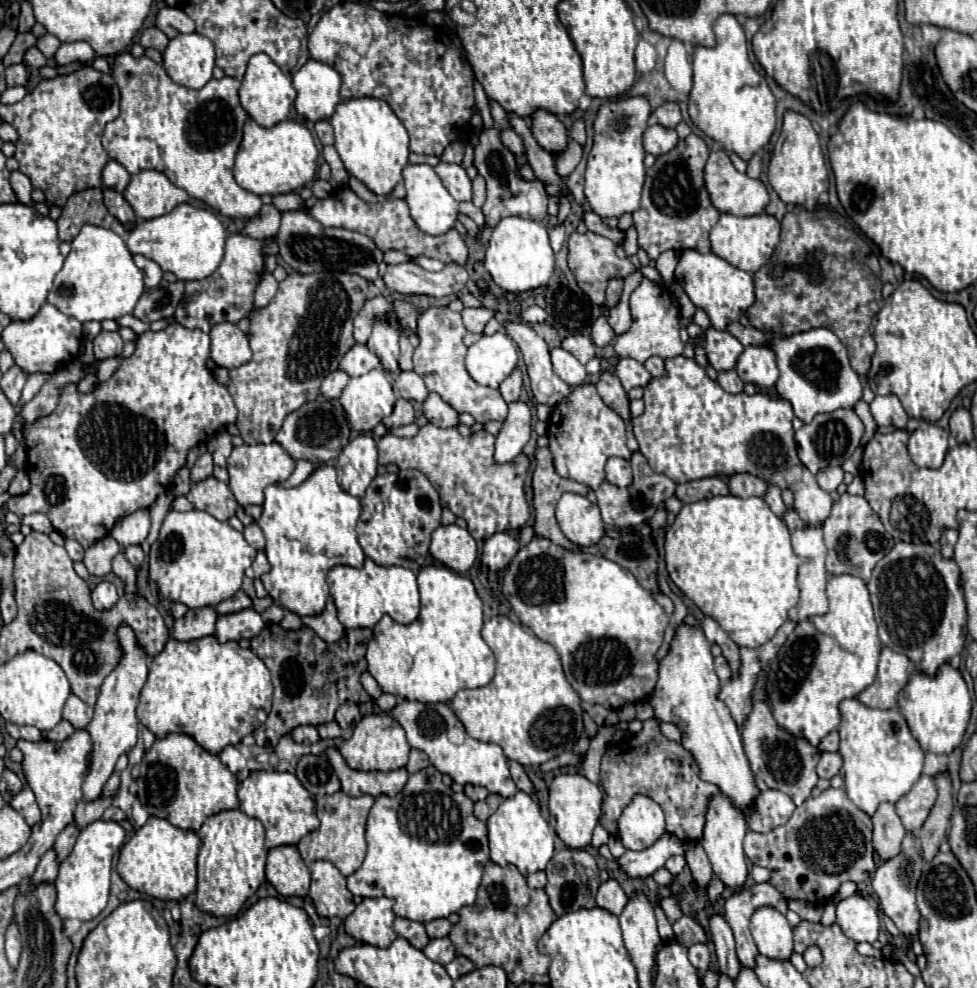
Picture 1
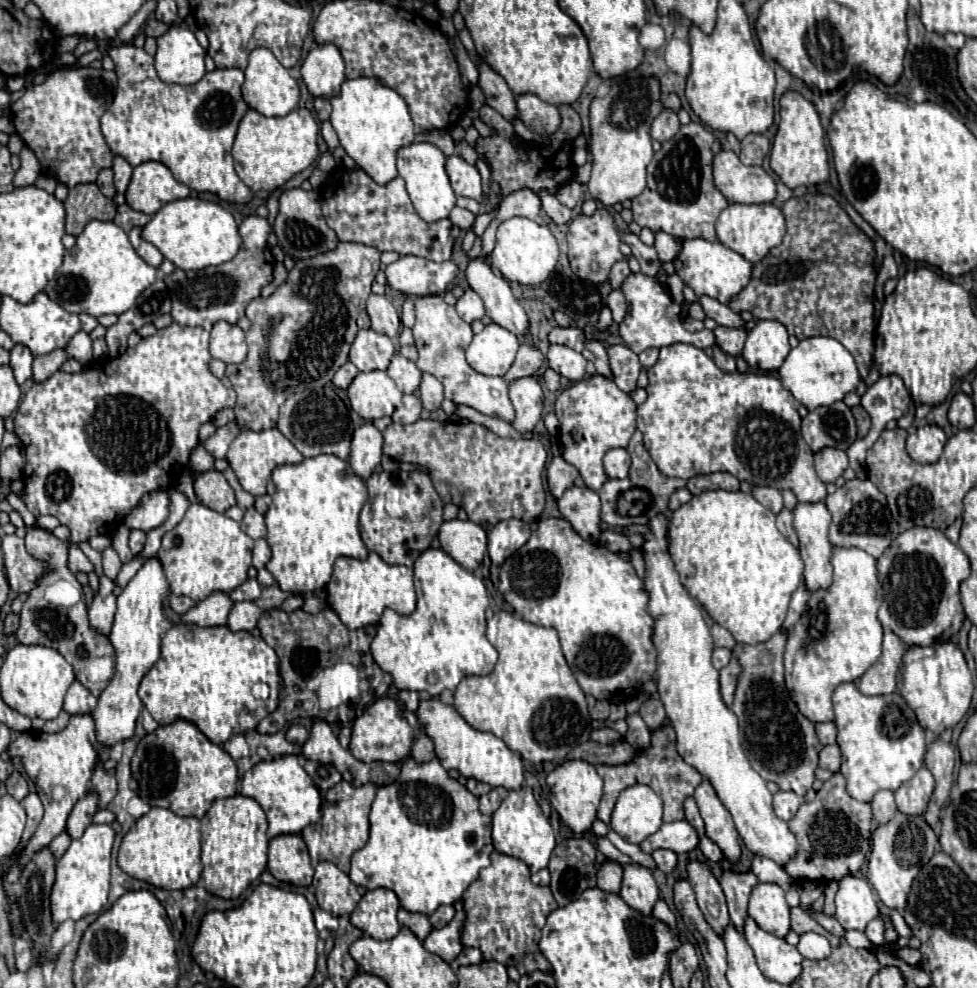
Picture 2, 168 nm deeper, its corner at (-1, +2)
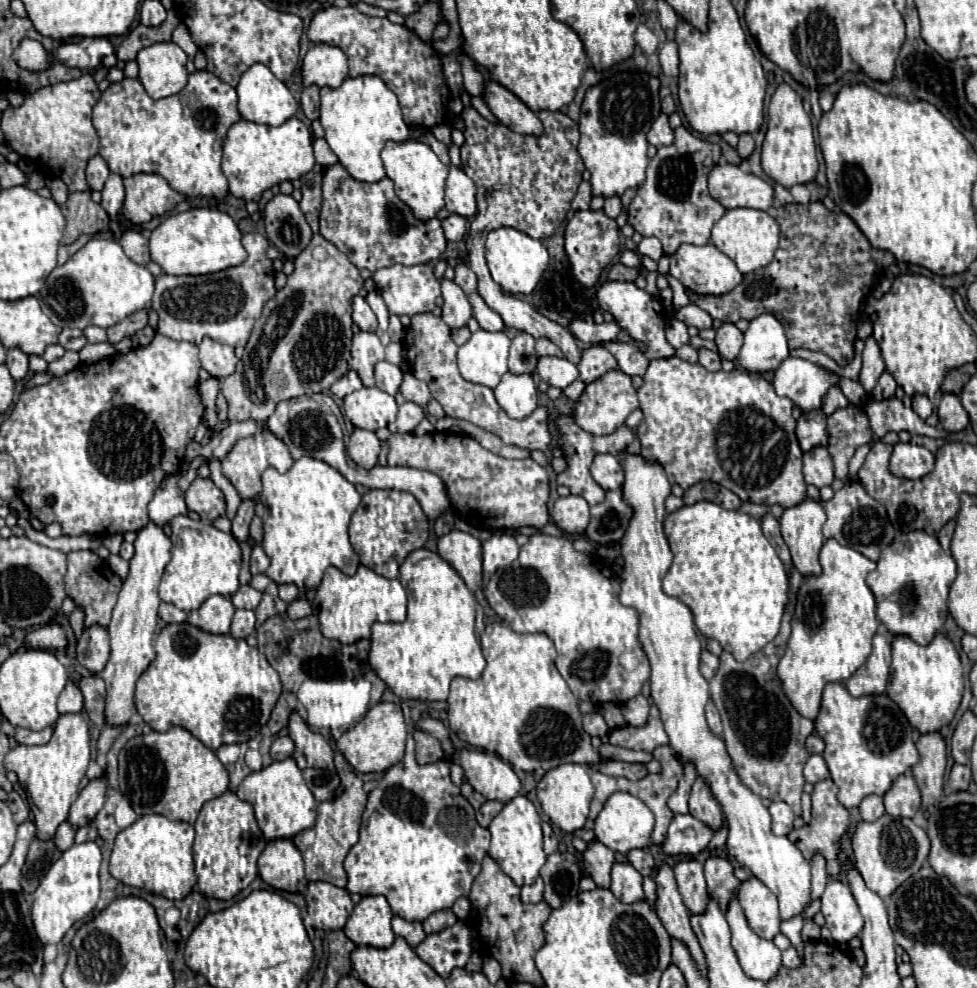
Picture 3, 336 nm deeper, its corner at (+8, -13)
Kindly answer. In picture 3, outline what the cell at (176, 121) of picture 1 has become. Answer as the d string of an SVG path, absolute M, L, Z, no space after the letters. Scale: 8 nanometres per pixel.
M207 70L189 76L187 86L161 100L153 100L139 78L111 84L93 108L93 126L99 136L99 154L111 172L123 178L139 172L159 174L169 186L189 198L217 198L229 194L221 170L221 146L227 130L241 120L235 88Z

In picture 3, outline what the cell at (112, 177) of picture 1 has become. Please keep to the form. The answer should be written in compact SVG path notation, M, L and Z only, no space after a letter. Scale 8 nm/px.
M109 174L105 188L103 188L103 200L101 206L105 208L105 212L111 214L119 214L121 206L123 206L123 198L125 198L125 186L123 186L123 178L119 174Z

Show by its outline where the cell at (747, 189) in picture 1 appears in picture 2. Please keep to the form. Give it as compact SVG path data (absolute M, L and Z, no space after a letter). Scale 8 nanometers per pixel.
M734 151L714 157L714 183L730 203L772 203L774 179L758 165L742 165Z

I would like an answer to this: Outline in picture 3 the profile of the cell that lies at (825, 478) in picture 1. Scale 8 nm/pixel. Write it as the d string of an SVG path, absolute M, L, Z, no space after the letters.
M813 448L803 454L803 476L807 484L817 488L831 486L833 482L833 462L827 448Z

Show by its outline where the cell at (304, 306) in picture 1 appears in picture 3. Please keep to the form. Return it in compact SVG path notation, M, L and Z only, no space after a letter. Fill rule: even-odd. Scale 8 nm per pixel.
M315 168L301 178L301 210L313 230L311 244L295 258L295 270L287 284L265 304L261 318L253 324L245 354L237 370L221 380L221 392L229 404L229 422L257 420L261 428L281 400L305 394L327 392L349 370L351 348L351 300L363 288L359 268L319 234L323 168ZM321 248L321 258L315 256Z

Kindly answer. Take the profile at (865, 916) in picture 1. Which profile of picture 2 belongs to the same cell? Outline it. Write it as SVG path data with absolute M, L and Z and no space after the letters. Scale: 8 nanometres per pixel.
M842 877L838 881L834 917L844 929L864 931L868 921L878 917L878 905L872 893L872 885L862 877Z

